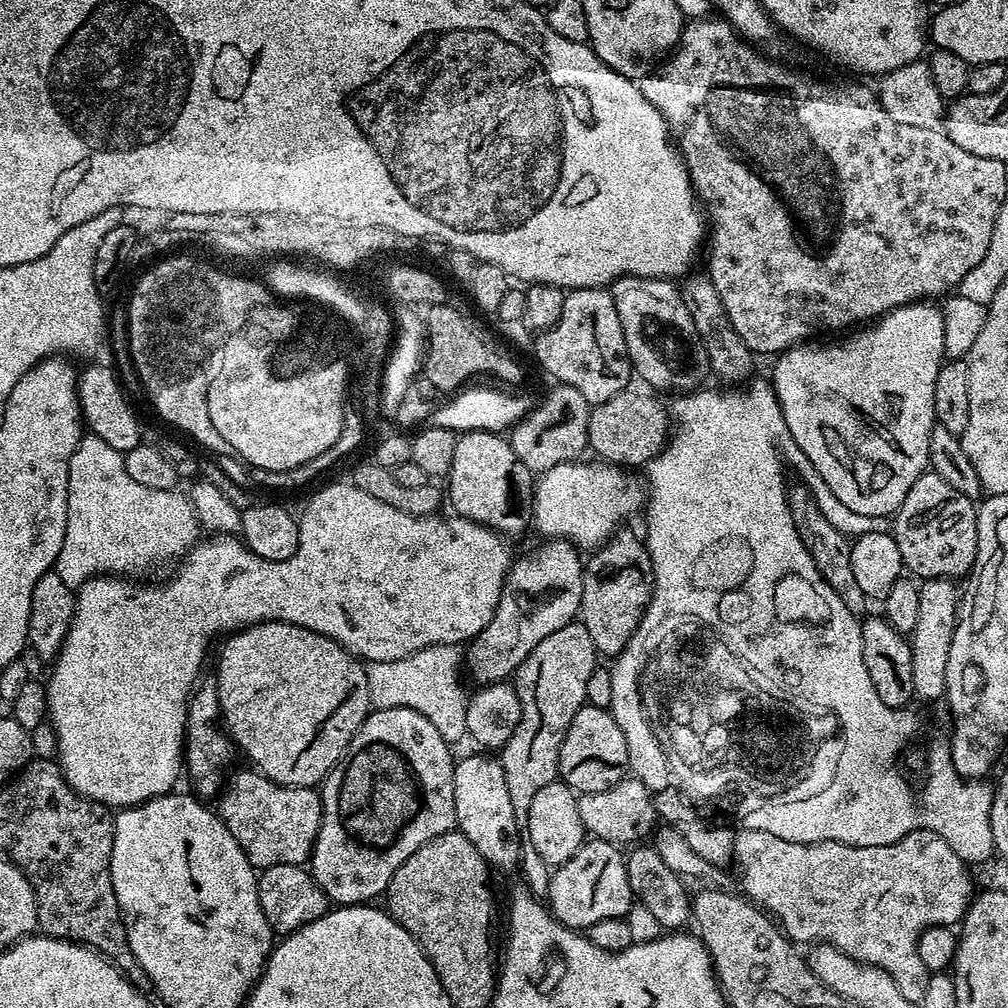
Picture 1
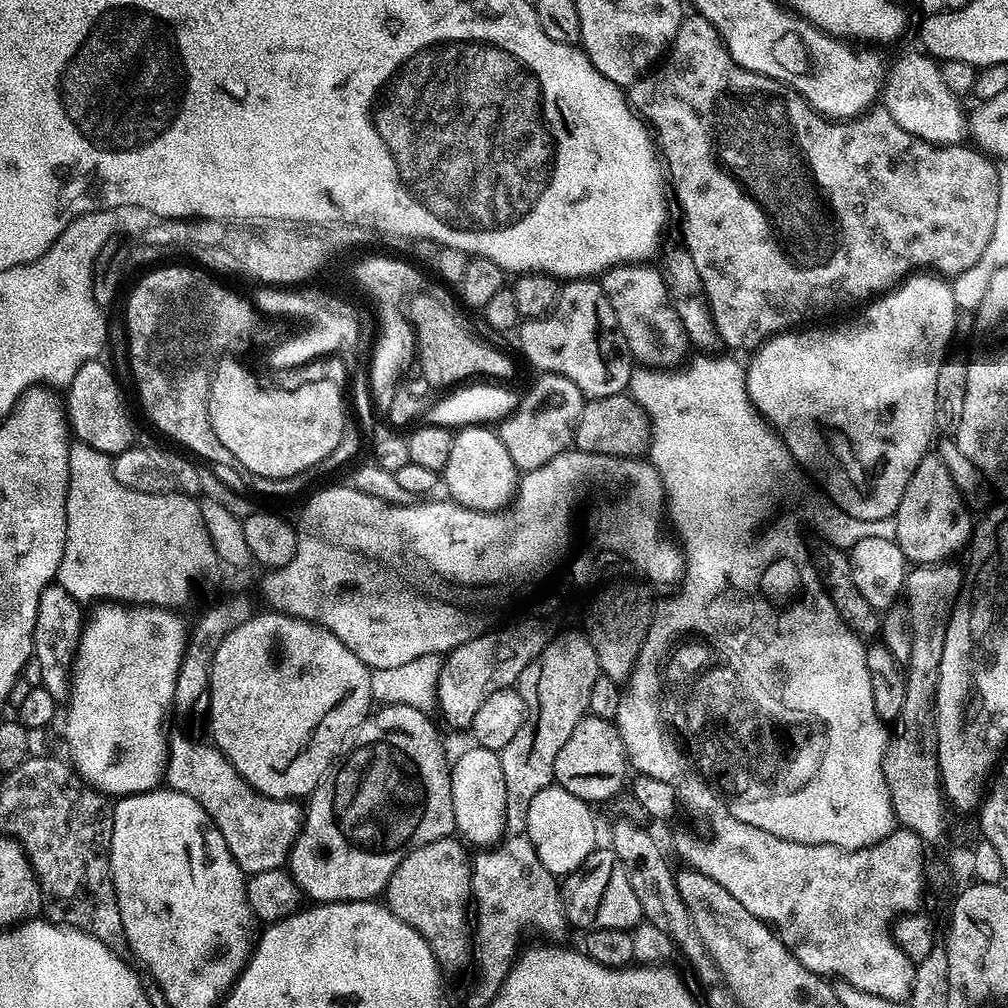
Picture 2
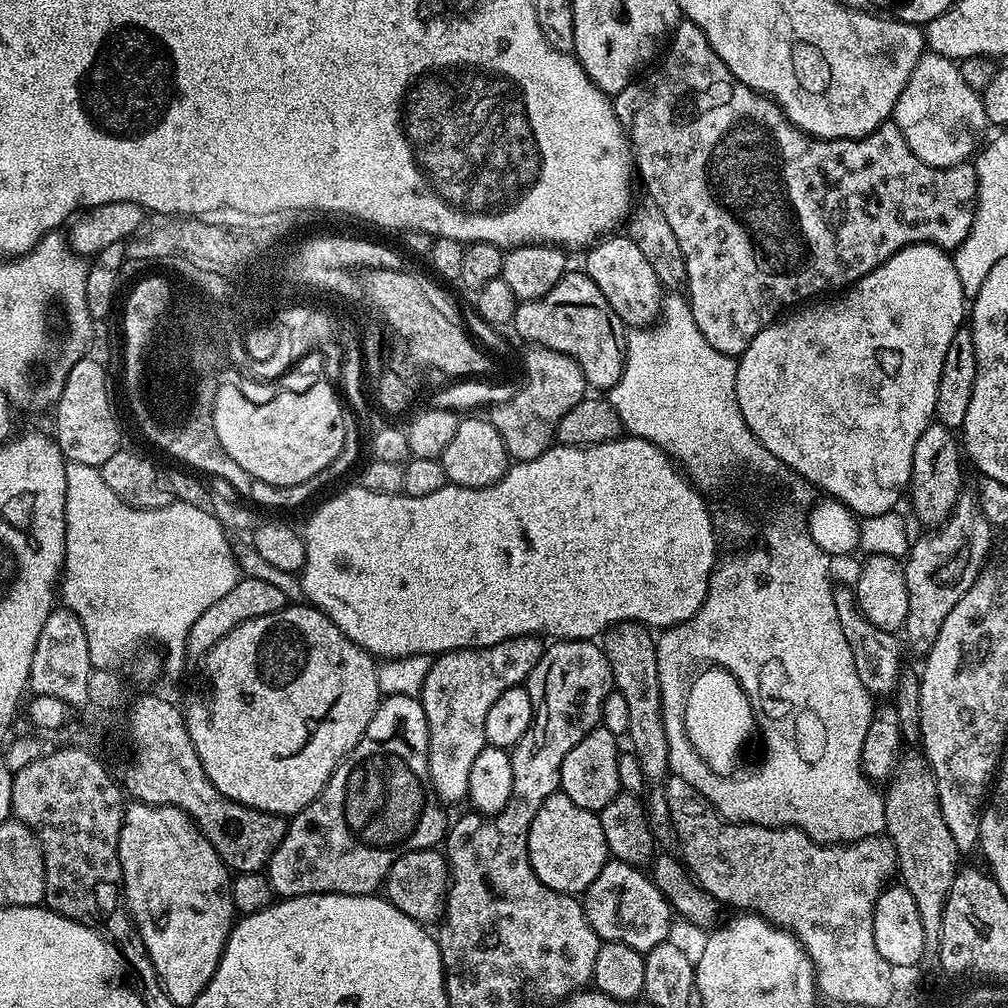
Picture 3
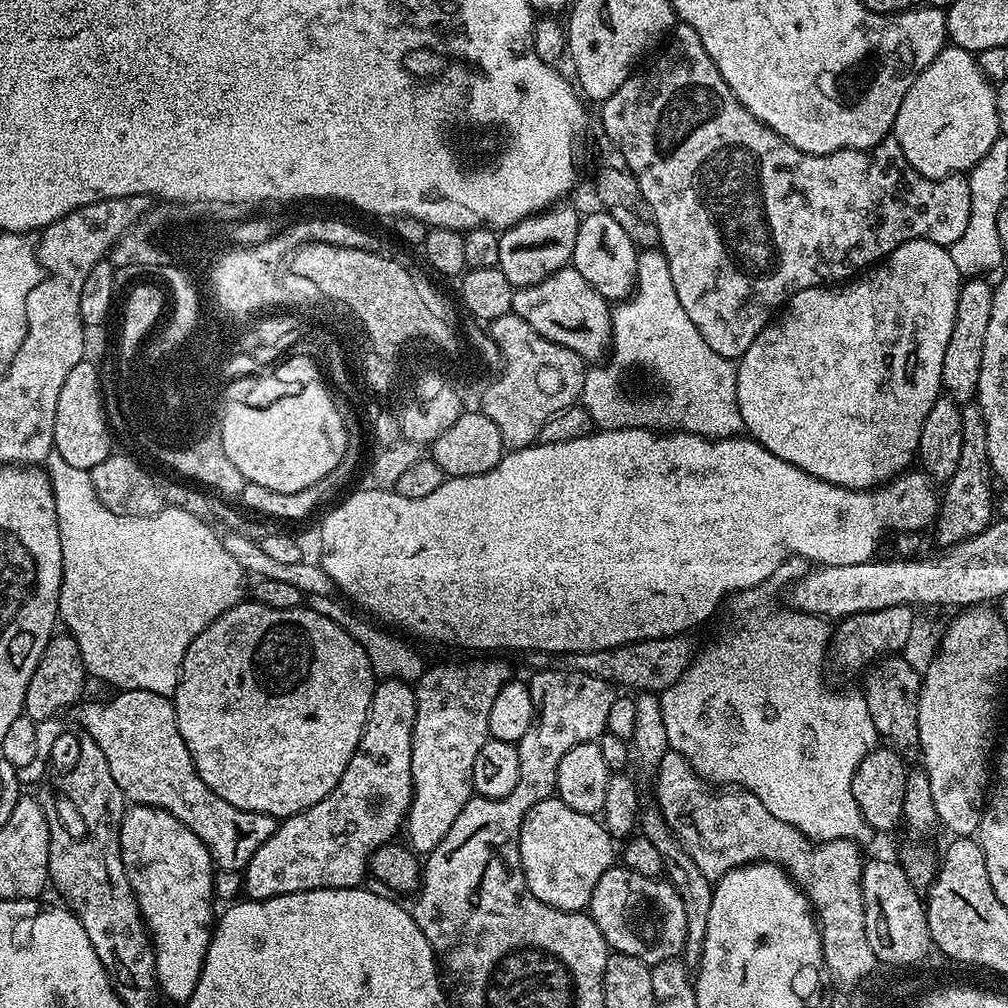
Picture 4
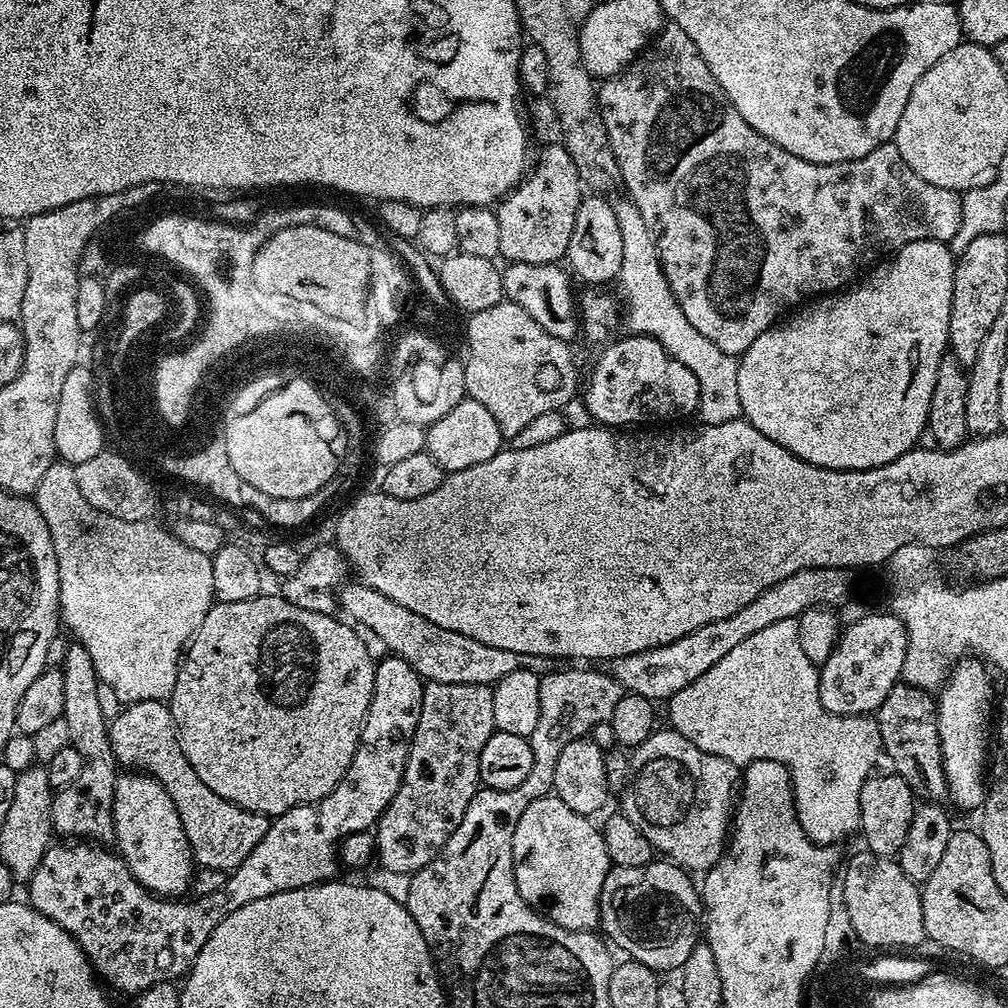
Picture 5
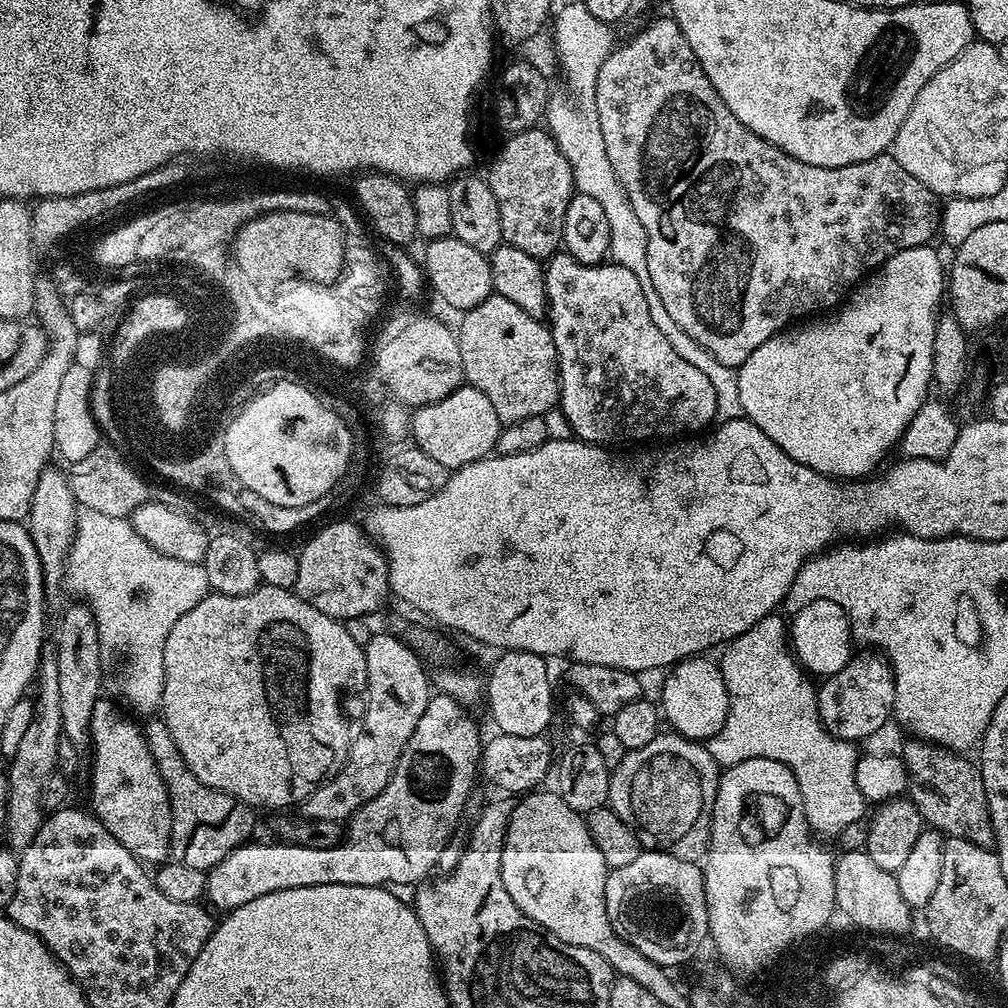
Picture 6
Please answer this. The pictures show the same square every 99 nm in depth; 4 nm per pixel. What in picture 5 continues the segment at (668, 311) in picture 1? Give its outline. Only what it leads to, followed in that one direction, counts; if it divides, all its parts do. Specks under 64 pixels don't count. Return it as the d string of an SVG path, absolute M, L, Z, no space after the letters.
M600 194L585 195L574 218L574 234L570 234L567 267L577 281L585 280L588 283L585 285L588 286L608 286L611 280L613 283L620 275L622 230L618 230L618 218L613 201L608 200L611 199Z

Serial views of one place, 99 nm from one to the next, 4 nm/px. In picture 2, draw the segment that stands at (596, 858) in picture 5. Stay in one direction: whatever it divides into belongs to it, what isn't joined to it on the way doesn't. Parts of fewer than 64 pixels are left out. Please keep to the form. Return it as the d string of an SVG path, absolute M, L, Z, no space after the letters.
M553 782L539 794L534 794L530 802L530 811L526 813L526 826L530 842L538 854L538 862L550 870L557 878L569 876L586 862L591 852L596 851L596 816L592 813L593 805Z

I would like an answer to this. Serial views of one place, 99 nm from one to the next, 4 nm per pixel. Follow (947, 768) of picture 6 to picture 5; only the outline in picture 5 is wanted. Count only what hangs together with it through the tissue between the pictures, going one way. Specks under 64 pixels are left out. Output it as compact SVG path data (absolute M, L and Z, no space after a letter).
M907 682L895 684L890 694L886 694L886 702L875 712L874 719L880 731L880 748L892 763L891 771L904 779L912 795L921 801L943 801L948 795L948 783L942 766L933 693Z

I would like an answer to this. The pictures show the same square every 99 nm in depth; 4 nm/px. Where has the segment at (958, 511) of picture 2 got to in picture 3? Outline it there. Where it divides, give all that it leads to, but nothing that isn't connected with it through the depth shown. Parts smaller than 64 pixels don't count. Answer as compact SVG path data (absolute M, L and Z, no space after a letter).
M933 422L922 430L922 438L918 438L918 446L914 446L914 462L912 463L912 479L910 481L910 496L912 492L912 508L916 516L924 526L939 526L944 519L954 510L962 491L964 476L960 473L960 456L962 460L962 448L958 443L958 436L953 429L942 423Z

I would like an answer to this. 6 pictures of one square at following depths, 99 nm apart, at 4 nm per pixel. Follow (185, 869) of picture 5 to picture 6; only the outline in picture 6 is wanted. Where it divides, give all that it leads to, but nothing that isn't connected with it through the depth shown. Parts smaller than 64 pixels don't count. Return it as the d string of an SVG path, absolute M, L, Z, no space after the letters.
M107 698L97 700L92 711L90 722L90 757L92 756L92 805L91 811L134 854L137 860L148 866L159 866L170 856L170 802L166 794L166 786L162 782L162 774L158 774L158 766L144 741L141 725L131 720L131 715L123 716Z

